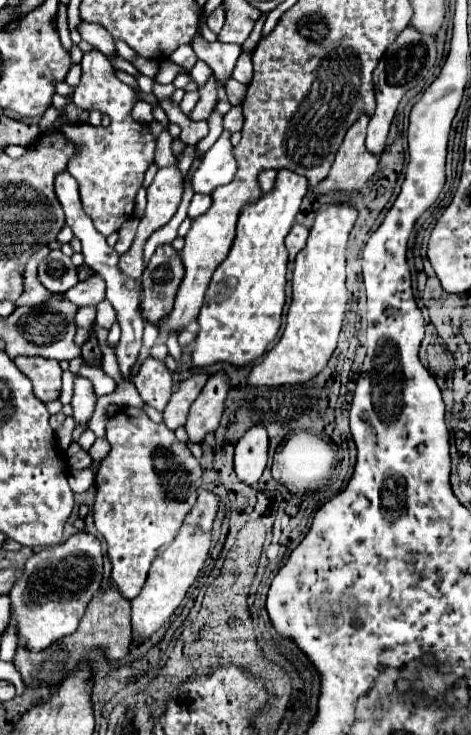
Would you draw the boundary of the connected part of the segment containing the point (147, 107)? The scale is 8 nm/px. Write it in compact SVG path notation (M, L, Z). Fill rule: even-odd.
M137 101L131 111L131 116L142 124L149 124L154 120L152 106L145 101Z

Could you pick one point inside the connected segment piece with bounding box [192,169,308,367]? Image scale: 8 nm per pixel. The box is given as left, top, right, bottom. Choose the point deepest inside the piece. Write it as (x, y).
(241, 314)

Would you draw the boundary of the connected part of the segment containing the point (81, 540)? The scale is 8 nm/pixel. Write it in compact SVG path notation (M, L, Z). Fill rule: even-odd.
M76 533L68 541L34 553L10 591L20 637L30 649L46 649L52 641L76 631L86 605L102 585L102 545L92 533Z

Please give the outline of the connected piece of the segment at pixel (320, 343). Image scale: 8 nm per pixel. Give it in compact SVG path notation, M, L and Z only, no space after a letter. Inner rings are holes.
M324 205L318 209L306 247L296 255L292 277L292 303L286 313L286 327L280 341L264 355L262 363L252 365L248 385L300 385L314 379L332 357L346 309L346 241L356 221L352 205Z

